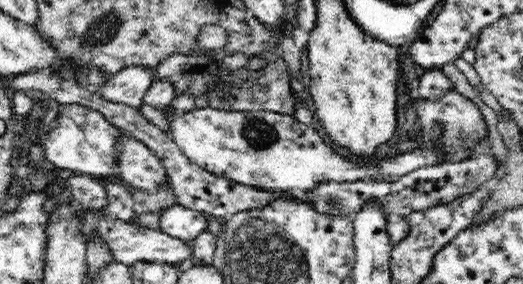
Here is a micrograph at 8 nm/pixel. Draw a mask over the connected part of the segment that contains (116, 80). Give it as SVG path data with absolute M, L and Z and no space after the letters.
M143 64L126 66L116 72L99 94L130 106L140 107L150 85L156 80L155 69Z

